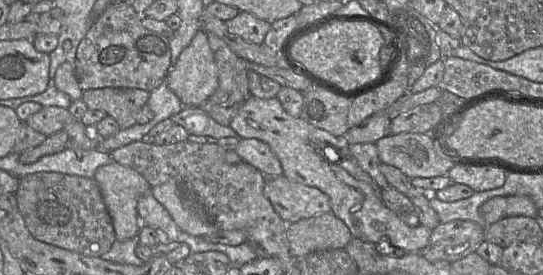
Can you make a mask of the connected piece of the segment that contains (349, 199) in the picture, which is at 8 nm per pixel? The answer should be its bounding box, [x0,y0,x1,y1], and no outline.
[229,95,432,253]

